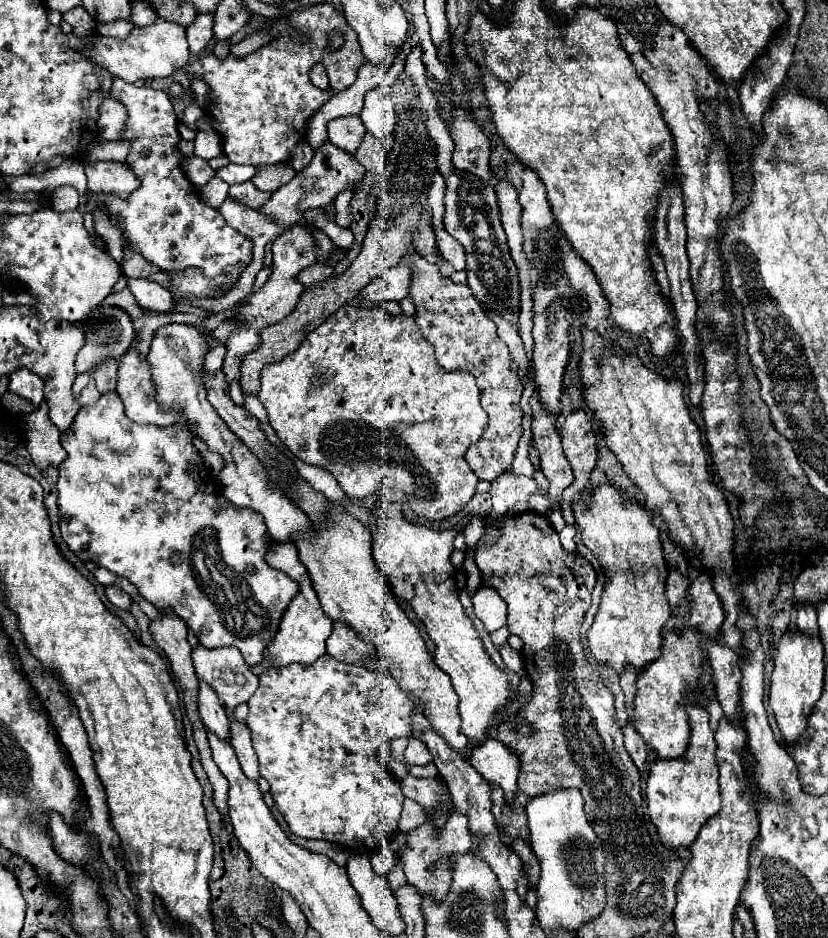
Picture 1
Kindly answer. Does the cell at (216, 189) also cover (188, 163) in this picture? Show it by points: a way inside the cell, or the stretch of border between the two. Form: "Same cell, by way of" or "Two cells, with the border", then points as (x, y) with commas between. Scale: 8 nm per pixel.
Two cells, with the border (200, 189), (203, 188), (203, 186), (205, 186), (207, 182), (210, 182), (214, 177), (216, 177)

